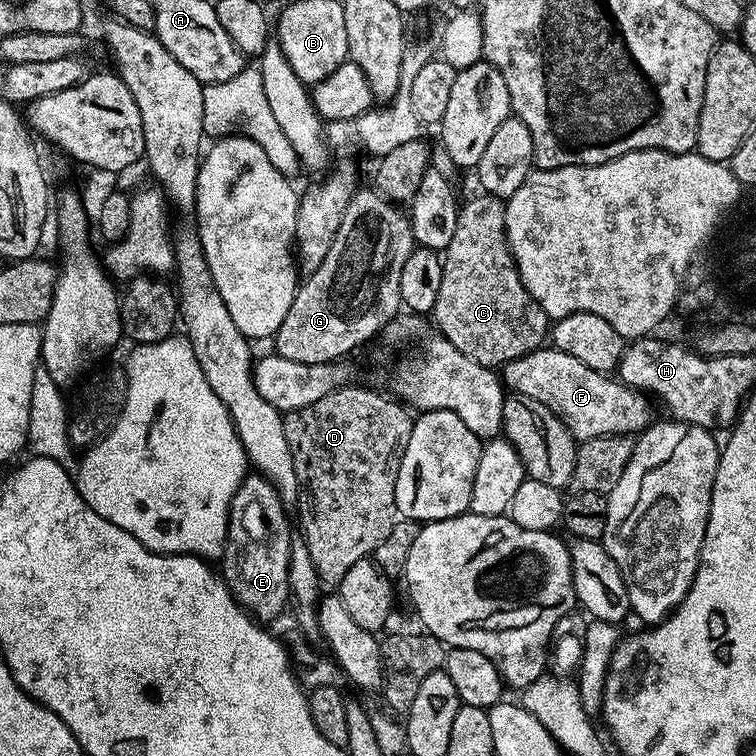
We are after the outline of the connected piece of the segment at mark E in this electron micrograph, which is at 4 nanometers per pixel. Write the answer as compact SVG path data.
M259 474L245 475L228 511L228 539L224 542L222 579L245 611L259 623L271 624L289 605L289 550L294 533L288 526L286 505L278 490Z

